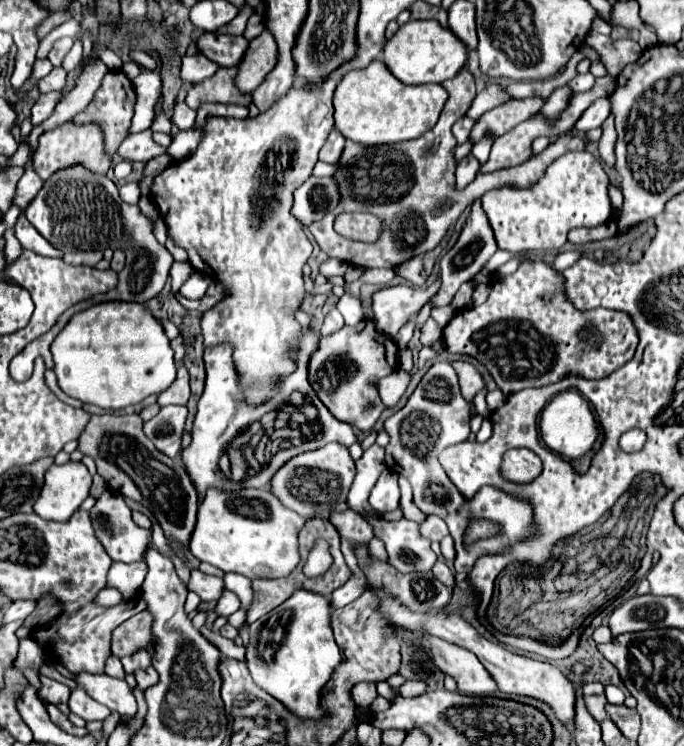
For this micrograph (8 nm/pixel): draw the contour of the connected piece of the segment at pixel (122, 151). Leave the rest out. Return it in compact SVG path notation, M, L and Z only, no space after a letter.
M151 129L141 131L141 133L131 133L119 147L119 155L125 161L143 161L143 163L147 163L149 159L153 159L161 153L165 153L165 149L151 139Z

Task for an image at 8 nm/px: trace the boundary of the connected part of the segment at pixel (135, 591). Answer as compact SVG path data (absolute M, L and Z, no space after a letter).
M143 561L113 563L107 573L107 585L119 589L125 595L125 599L133 599L139 595L145 575L147 575L147 565L143 565Z

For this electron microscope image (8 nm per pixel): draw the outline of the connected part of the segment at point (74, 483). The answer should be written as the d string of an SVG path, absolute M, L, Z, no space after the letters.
M79 461L51 465L45 473L45 485L35 503L35 513L47 521L67 521L89 497L91 475Z

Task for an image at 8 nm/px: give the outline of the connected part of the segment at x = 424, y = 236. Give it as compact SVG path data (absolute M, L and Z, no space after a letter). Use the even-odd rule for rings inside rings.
M463 69L457 73L457 77L453 77L451 81L445 81L443 87L449 91L449 99L445 103L445 109L437 125L425 135L413 141L403 141L393 145L371 145L371 147L347 139L341 159L337 163L337 173L335 173L335 181L339 183L339 195L341 195L339 205L331 213L327 213L323 221L309 227L315 241L329 257L337 257L349 265L357 265L363 269L369 269L369 267L393 269L395 265L407 261L407 257L421 255L437 247L443 235L447 233L449 225L457 221L463 209L471 205L475 199L481 199L487 191L501 189L505 185L515 189L529 189L545 175L545 169L549 167L549 163L559 157L557 151L567 153L567 151L585 149L585 143L581 137L563 134L539 157L525 161L517 167L485 173L483 179L475 179L471 185L467 185L463 193L455 193L457 163L454 150L457 141L451 133L451 125L457 119L461 119L471 107L471 101L475 99L475 81L473 81L473 75L467 69ZM349 211L369 211L383 217L385 219L383 237L377 243L361 243L361 241L351 241L339 235L333 229L333 221L337 215L349 213Z

